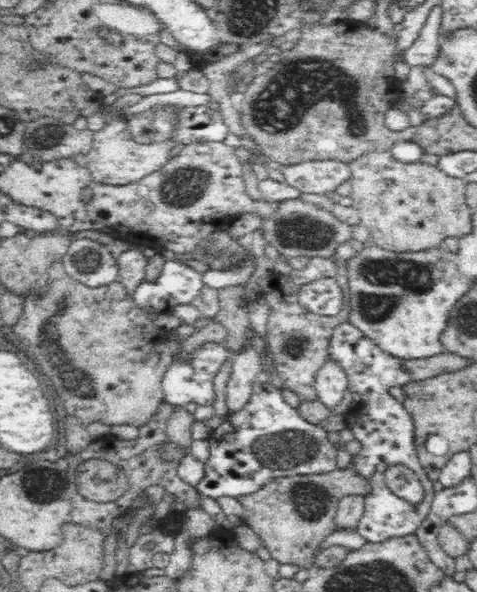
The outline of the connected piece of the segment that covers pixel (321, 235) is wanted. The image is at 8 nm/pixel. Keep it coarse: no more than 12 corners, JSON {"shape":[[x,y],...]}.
{"shape":[[299,198],[262,218],[269,247],[285,258],[332,259],[353,228]]}

